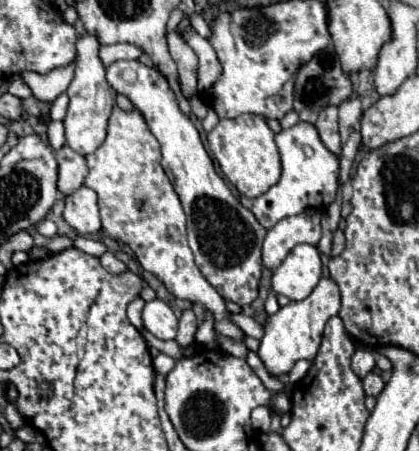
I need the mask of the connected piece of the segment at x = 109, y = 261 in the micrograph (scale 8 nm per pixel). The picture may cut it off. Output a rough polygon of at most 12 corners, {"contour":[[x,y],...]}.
{"contour":[[104,252],[100,262],[108,272],[120,274],[126,264],[112,252]]}

